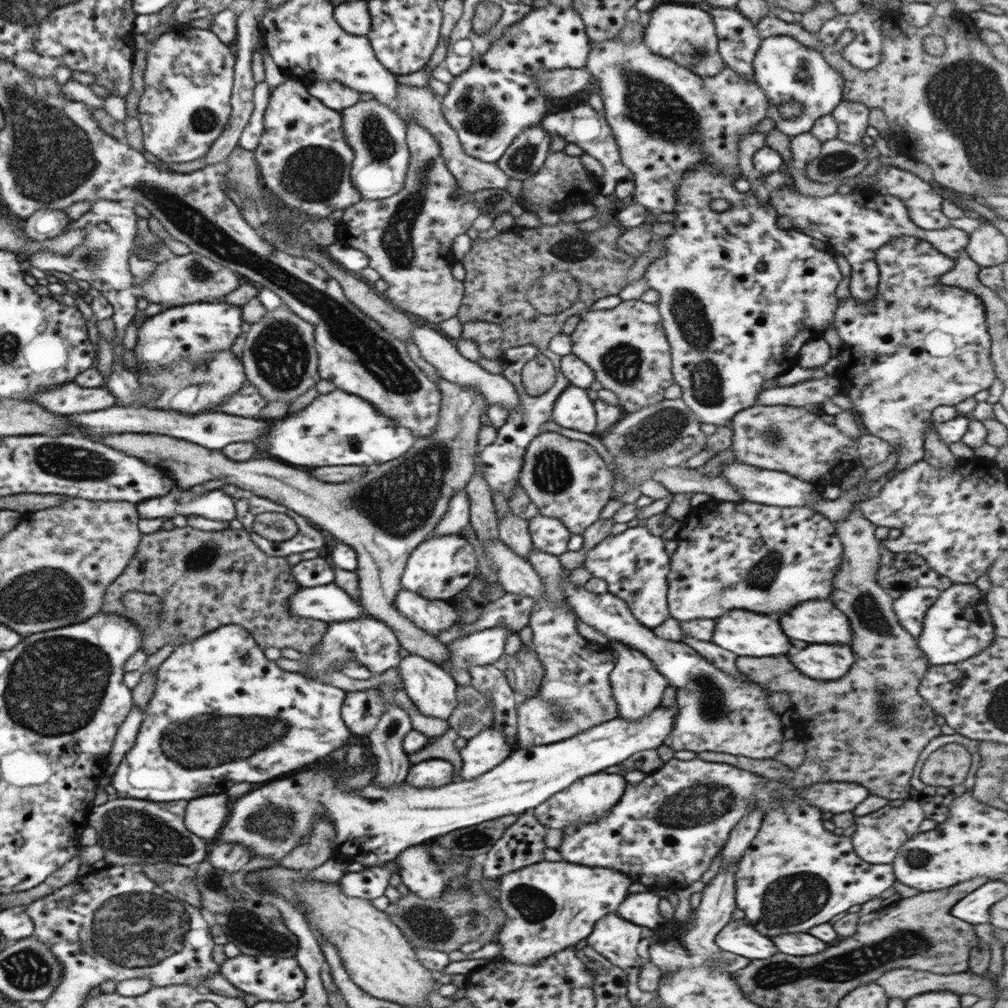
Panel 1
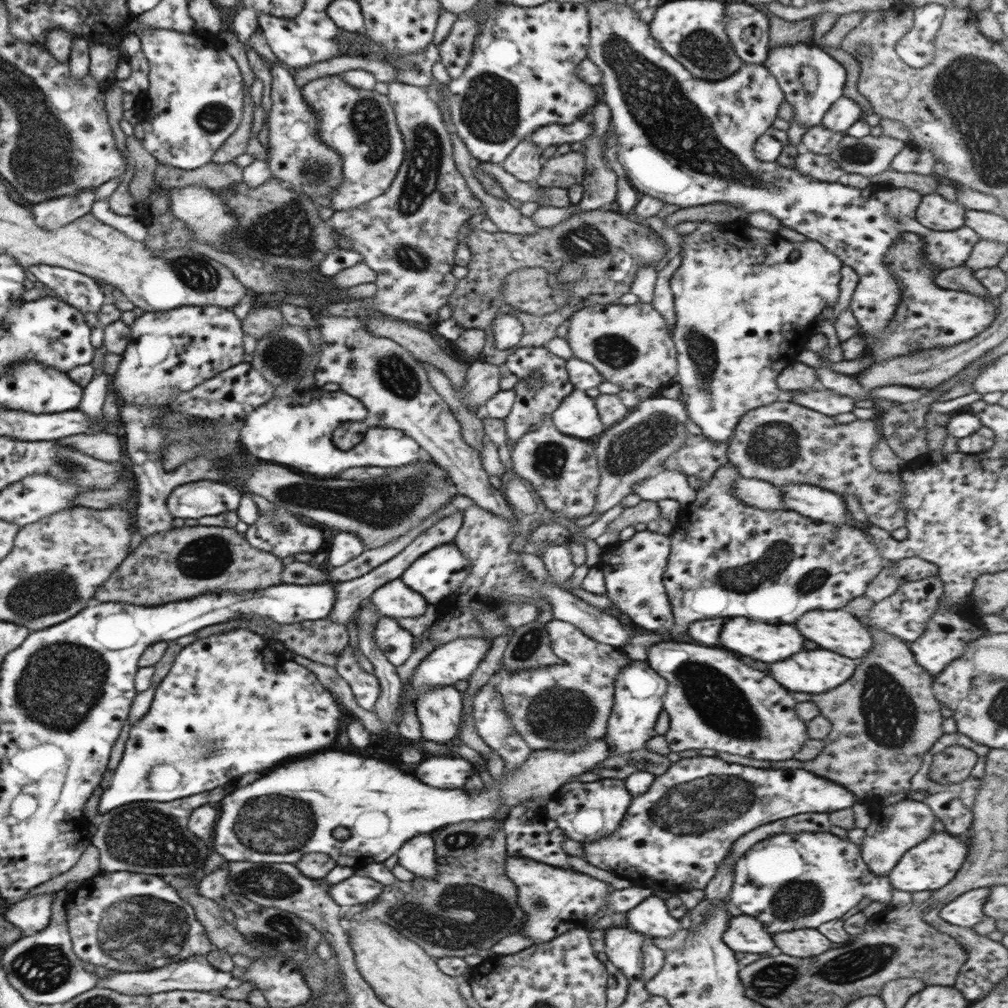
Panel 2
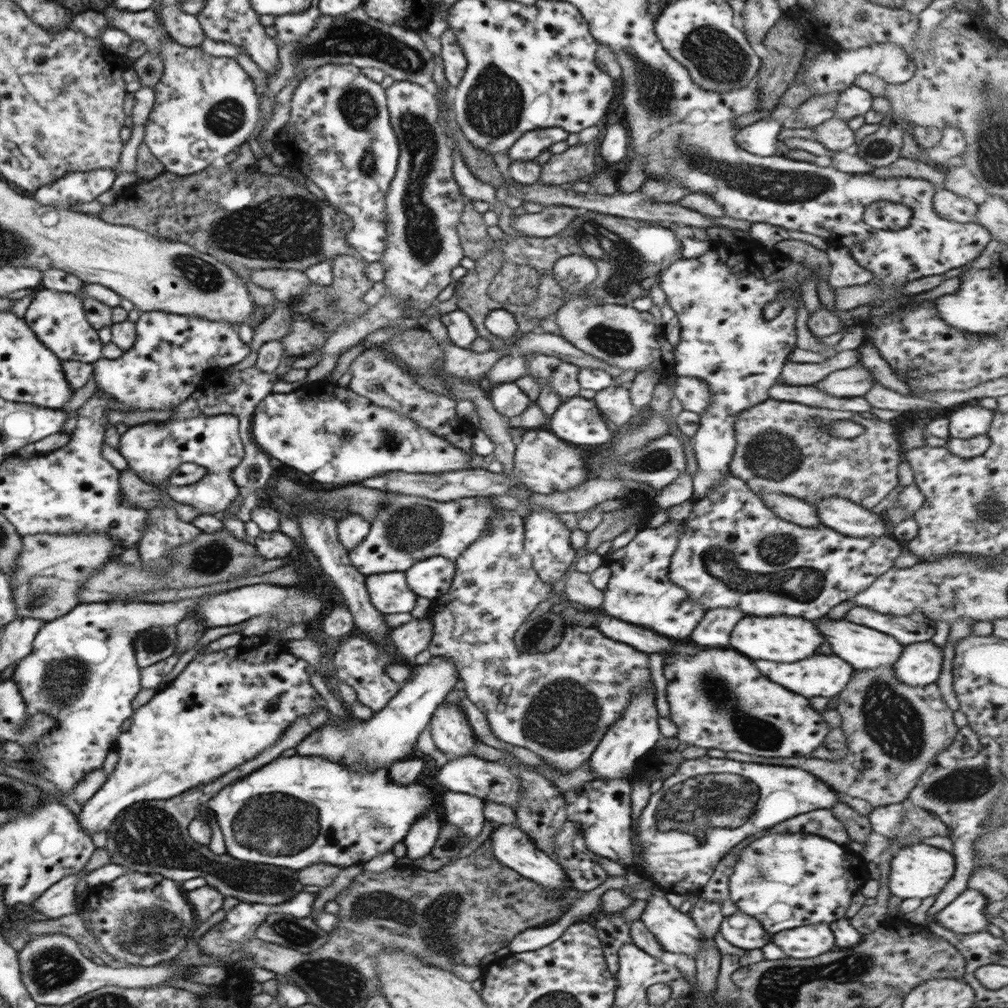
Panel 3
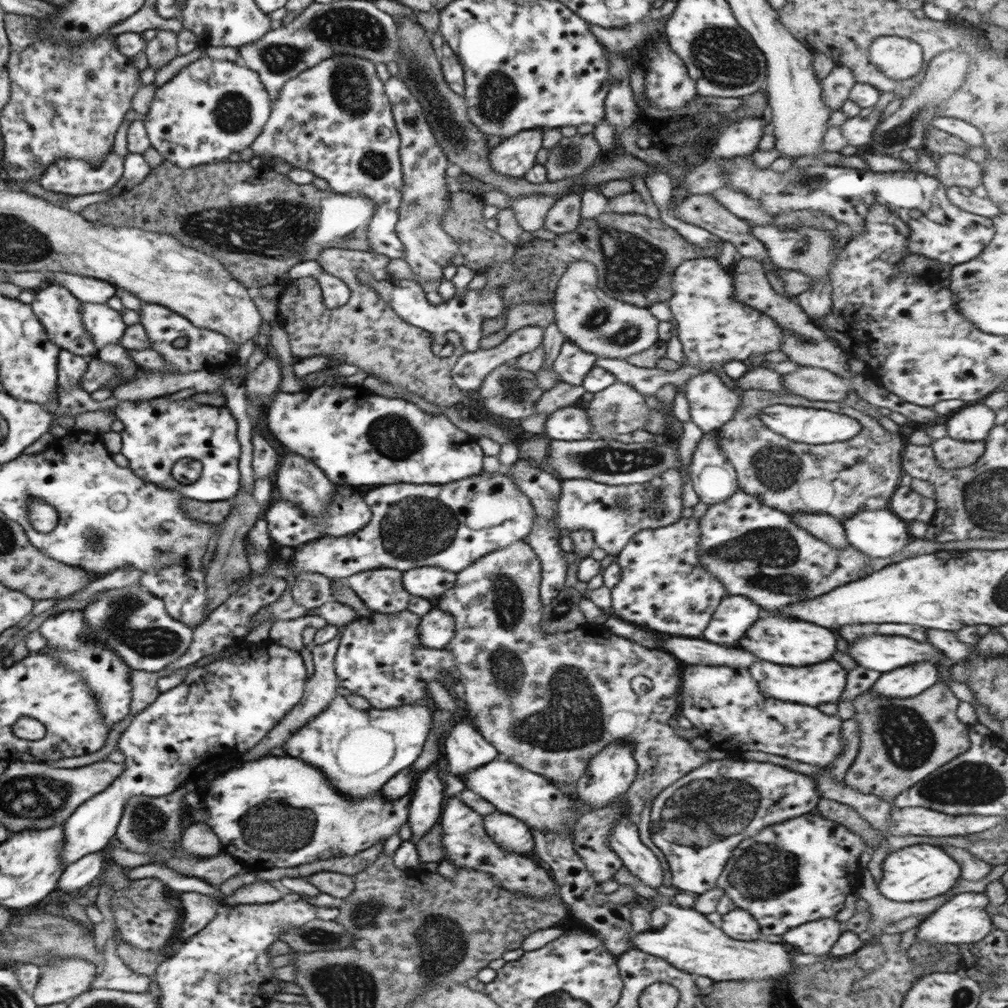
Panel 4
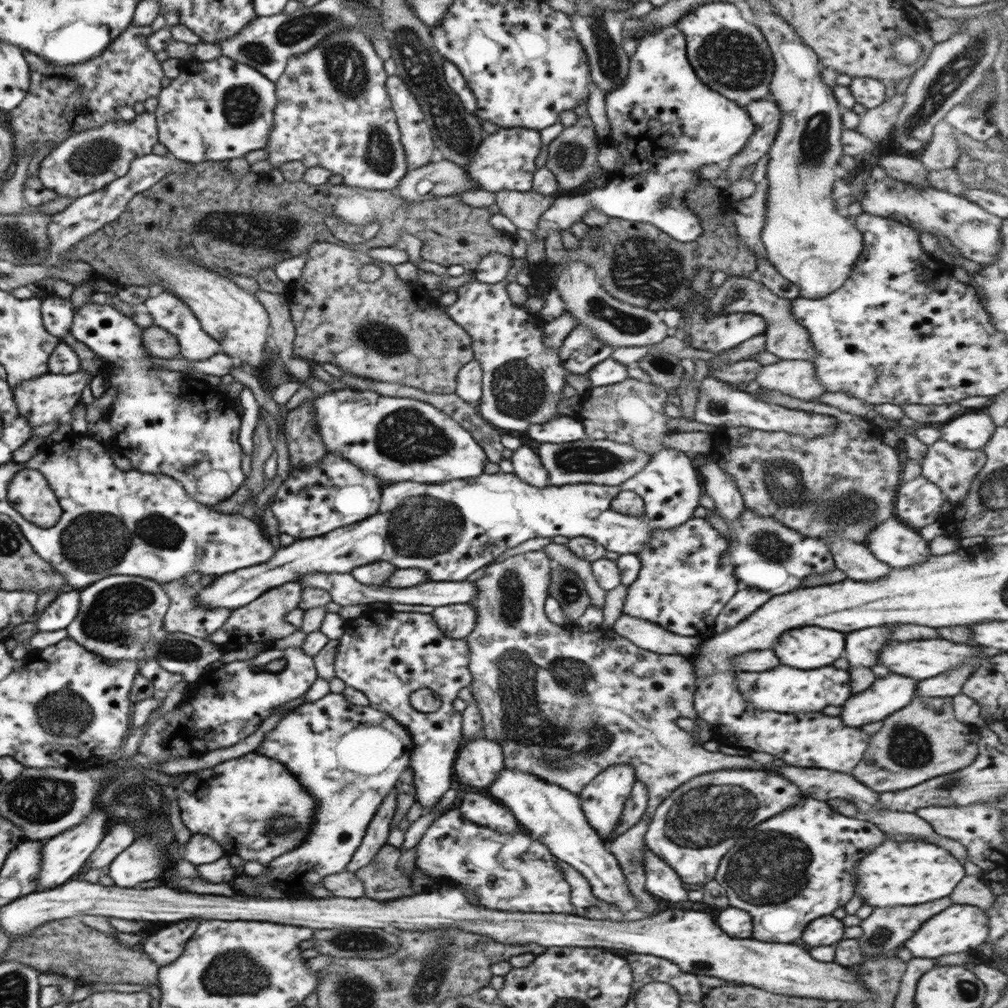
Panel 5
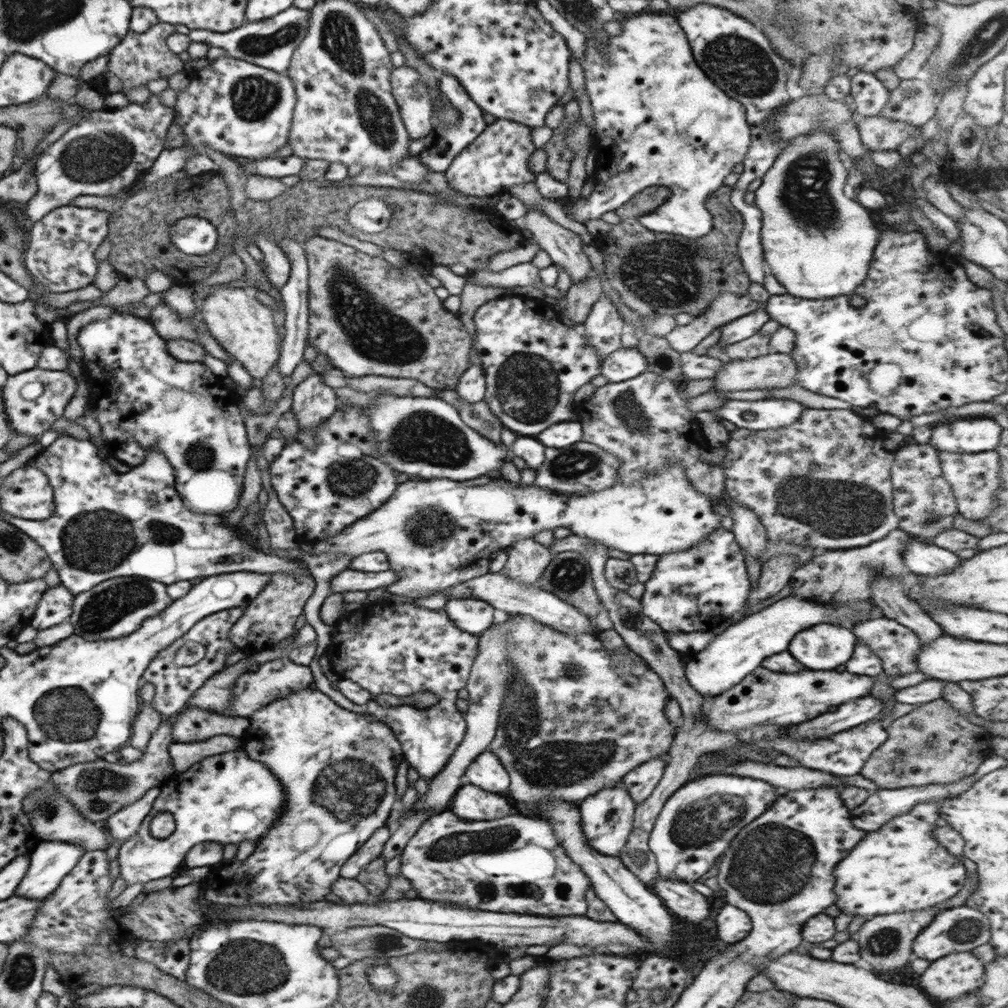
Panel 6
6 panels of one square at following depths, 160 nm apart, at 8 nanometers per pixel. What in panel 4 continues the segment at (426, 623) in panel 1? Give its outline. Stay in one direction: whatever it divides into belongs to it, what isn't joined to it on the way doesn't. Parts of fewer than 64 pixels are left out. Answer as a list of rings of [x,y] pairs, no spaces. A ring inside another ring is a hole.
[[[394,568],[366,570],[342,579],[373,611],[394,614],[402,612],[413,597],[403,587],[403,572]]]

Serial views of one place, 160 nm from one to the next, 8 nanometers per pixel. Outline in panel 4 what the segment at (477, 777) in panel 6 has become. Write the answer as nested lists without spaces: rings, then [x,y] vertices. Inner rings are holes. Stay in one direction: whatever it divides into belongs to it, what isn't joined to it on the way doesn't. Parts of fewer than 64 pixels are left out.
[[[453,722],[443,738],[444,763],[453,775],[461,776],[500,758],[499,752],[468,722]]]

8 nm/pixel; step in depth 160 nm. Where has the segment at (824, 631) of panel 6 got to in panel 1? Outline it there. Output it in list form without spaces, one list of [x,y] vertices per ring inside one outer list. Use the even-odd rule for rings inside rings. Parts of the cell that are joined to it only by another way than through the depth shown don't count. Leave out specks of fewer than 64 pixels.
[[[731,610],[725,615],[715,619],[714,644],[736,652],[738,656],[776,656],[776,654],[784,654],[788,652],[788,648],[792,646],[788,636],[780,630],[778,622],[772,620],[766,614],[756,614],[756,612],[748,612],[748,610]]]

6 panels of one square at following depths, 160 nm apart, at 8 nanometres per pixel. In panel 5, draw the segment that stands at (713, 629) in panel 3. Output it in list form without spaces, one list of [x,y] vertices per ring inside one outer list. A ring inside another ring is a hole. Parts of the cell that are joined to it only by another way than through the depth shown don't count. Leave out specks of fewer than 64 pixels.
[[[740,582],[736,594],[724,605],[715,620],[715,632],[720,634],[729,628],[734,628],[742,620],[746,620],[756,612],[767,600],[772,598],[770,592],[762,592],[750,588],[745,582]]]

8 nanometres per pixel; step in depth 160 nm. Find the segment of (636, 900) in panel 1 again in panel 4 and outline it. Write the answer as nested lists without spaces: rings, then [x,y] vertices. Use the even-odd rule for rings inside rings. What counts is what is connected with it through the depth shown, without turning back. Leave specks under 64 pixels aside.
[[[662,903],[651,914],[650,928],[631,935],[633,948],[662,957],[678,970],[692,976],[704,976],[713,982],[724,980],[778,980],[792,970],[790,954],[772,940],[734,940],[721,928],[710,923],[706,916],[692,908]]]

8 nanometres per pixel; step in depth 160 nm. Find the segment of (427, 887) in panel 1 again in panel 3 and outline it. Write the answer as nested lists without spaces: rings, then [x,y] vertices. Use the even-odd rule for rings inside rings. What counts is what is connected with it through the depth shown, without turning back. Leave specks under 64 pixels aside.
[[[429,808],[423,812],[423,816],[419,816],[404,838],[406,856],[411,860],[416,860],[431,855],[440,829],[436,810]]]

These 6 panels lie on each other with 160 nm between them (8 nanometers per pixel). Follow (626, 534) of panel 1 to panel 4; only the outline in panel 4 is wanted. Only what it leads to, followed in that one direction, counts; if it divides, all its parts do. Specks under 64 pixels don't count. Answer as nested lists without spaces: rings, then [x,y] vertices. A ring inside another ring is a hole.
[[[682,517],[674,524],[634,534],[617,554],[622,574],[611,588],[611,615],[664,635],[702,638],[712,613],[727,594],[723,584],[699,564],[698,523],[697,518]]]

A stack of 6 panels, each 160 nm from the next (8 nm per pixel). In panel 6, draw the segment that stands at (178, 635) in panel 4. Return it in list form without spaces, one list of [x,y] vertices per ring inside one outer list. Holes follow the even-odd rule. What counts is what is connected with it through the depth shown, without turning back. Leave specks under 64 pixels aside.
[[[118,576],[102,581],[89,591],[74,597],[73,611],[69,620],[74,627],[74,635],[90,642],[118,639],[136,632],[147,617],[158,616],[172,604],[172,598],[166,593],[166,585],[142,576]]]

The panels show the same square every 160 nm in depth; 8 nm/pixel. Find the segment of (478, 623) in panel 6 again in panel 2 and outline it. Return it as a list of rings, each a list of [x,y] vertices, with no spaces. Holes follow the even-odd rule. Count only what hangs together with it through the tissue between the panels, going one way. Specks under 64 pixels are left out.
[[[381,615],[376,624],[373,630],[376,645],[386,655],[390,664],[396,667],[404,664],[414,652],[412,647],[414,636],[389,616]]]

